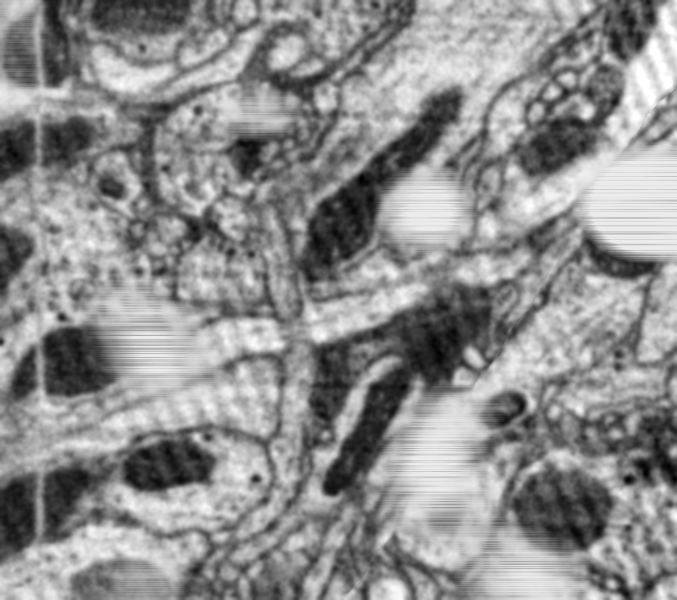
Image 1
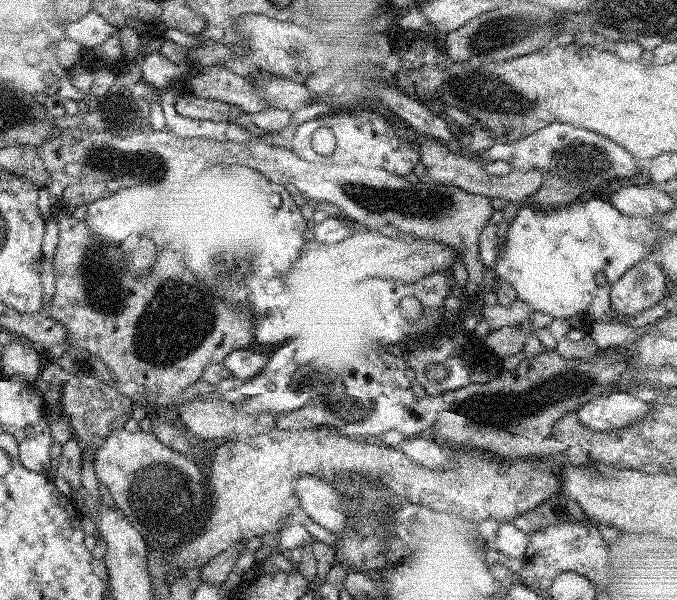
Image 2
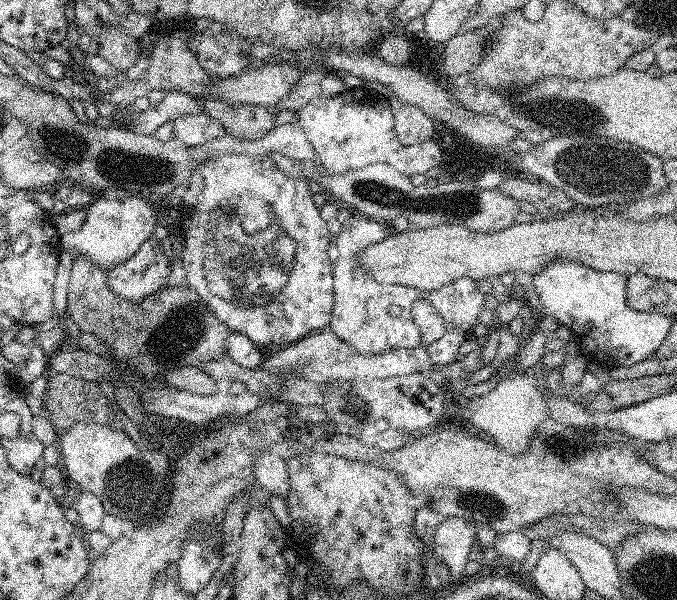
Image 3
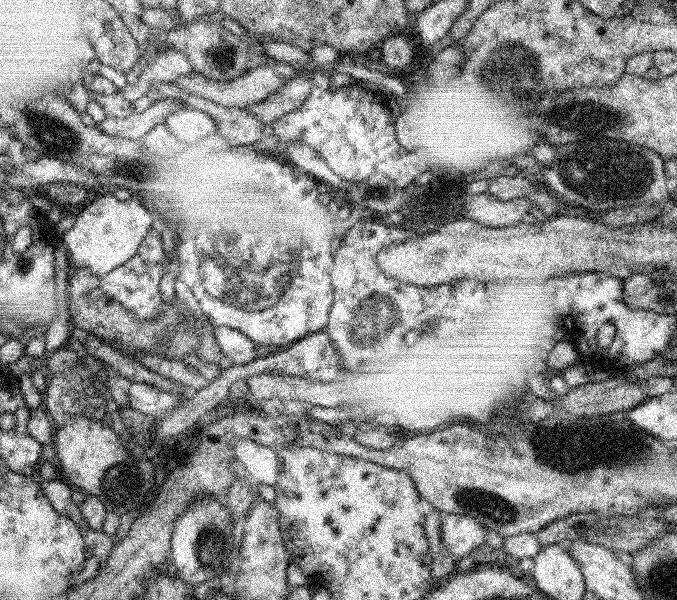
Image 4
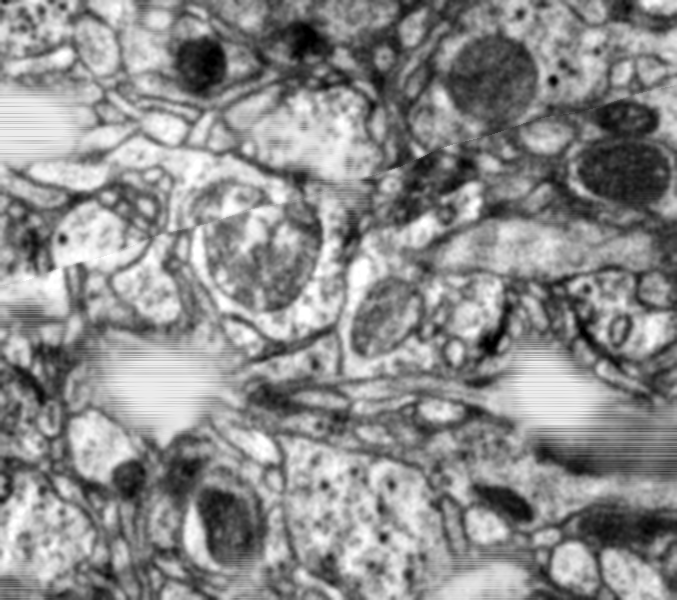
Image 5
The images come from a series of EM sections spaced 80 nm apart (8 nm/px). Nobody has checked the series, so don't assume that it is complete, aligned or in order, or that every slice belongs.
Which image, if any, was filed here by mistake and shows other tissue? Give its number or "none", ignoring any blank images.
1

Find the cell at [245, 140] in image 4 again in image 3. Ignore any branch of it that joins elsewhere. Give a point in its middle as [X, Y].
[243, 122]

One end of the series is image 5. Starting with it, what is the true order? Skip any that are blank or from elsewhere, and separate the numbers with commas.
5, 4, 3, 2

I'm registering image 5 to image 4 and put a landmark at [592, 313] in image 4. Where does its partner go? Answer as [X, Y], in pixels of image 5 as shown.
[606, 309]

